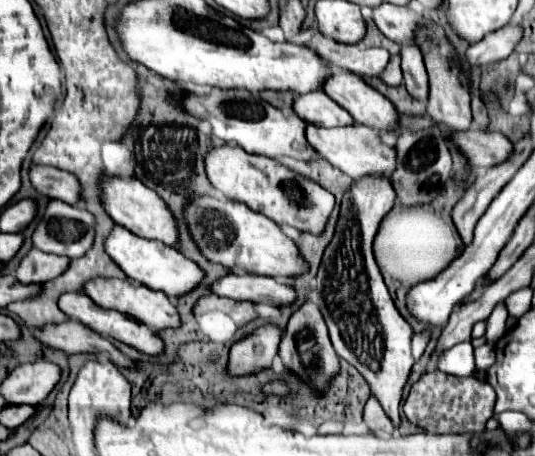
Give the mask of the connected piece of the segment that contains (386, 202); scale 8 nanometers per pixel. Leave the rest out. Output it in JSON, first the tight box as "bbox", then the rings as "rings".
{"bbox":[317,176,413,426],"rings":[[[379,176],[363,178],[343,194],[335,236],[323,254],[317,274],[317,304],[327,322],[335,352],[359,370],[391,422],[399,426],[401,392],[413,366],[413,328],[393,304],[371,250],[377,228],[385,214],[391,212],[395,198],[391,182]]]}

